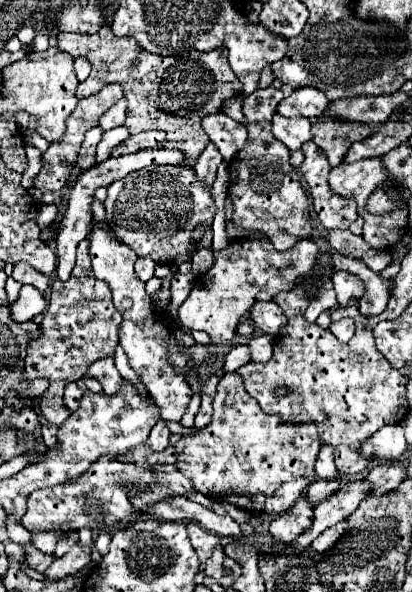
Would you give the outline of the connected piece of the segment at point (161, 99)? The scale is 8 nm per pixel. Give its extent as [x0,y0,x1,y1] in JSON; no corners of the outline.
[57,26,229,166]

